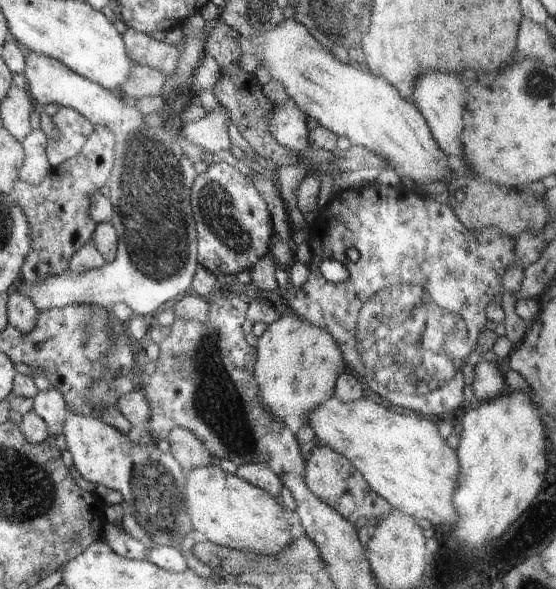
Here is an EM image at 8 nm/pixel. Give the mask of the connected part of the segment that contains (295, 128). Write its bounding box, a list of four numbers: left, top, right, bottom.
[270,101,310,153]

